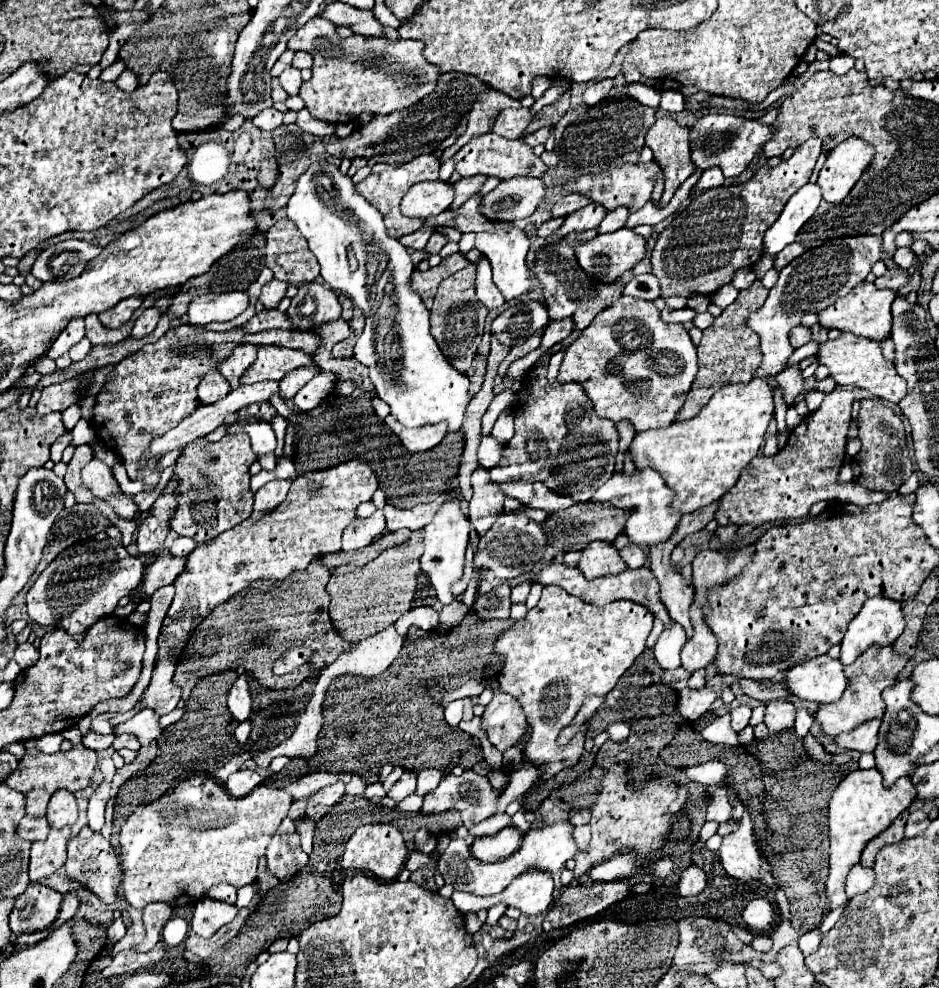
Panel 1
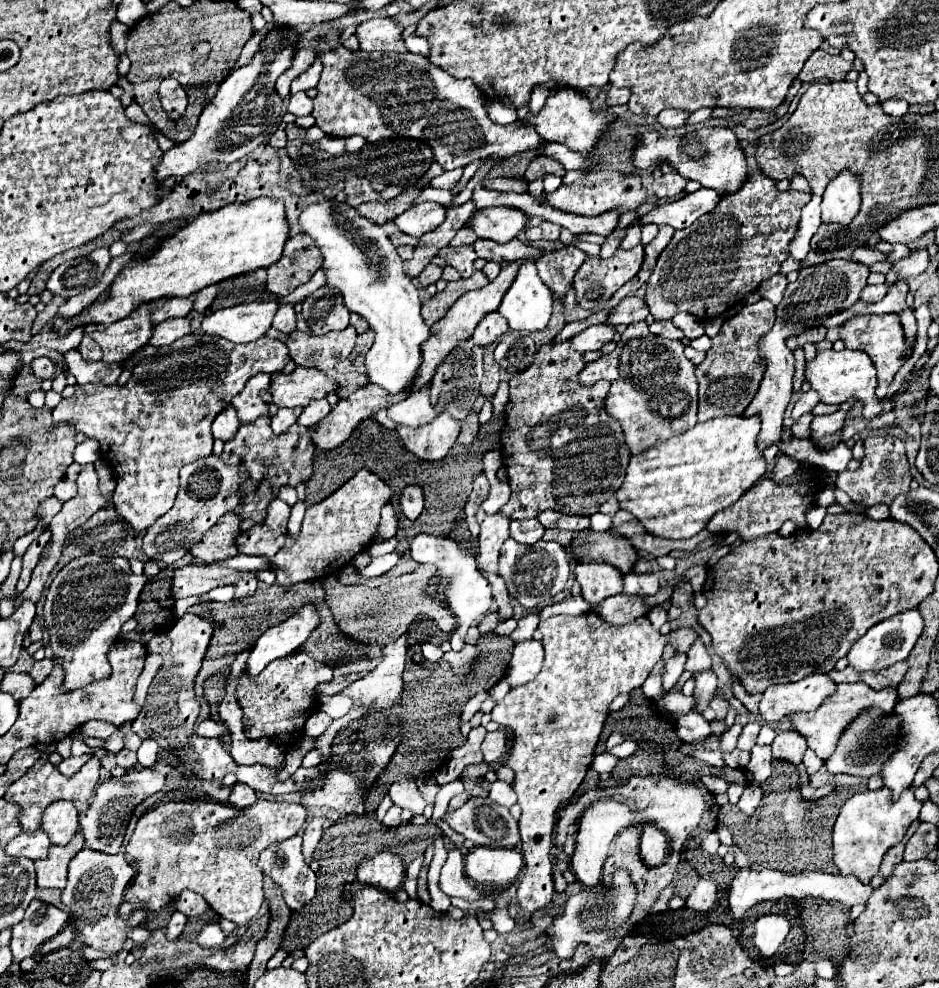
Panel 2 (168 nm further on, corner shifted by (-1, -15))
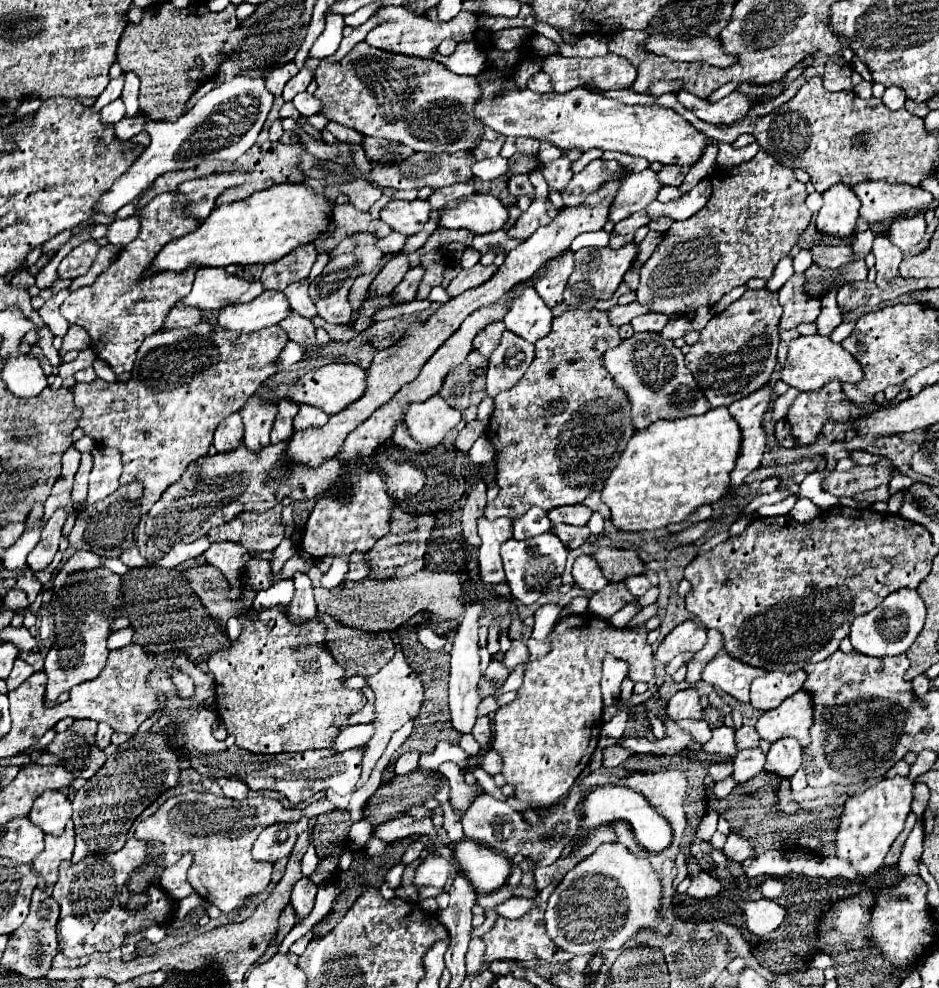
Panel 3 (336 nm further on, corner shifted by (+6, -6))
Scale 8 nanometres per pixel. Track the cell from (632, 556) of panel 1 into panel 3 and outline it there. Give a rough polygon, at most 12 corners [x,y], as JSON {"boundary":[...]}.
{"boundary":[[643,574],[631,576],[617,584],[633,596],[643,596],[651,588]]}

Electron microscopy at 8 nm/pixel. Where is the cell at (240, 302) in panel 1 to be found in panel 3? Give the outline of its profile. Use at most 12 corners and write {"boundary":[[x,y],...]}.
{"boundary":[[265,290],[249,304],[219,310],[231,332],[279,324],[291,306],[283,292]]}

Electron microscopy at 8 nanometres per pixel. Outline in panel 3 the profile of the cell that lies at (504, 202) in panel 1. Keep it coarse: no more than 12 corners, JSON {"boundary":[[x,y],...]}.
{"boundary":[[491,194],[443,208],[439,226],[473,234],[501,230],[507,208]]}

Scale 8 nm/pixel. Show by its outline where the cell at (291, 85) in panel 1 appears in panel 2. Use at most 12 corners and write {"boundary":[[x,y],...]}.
{"boundary":[[306,93],[290,97],[288,111],[296,117],[312,113],[312,99]]}

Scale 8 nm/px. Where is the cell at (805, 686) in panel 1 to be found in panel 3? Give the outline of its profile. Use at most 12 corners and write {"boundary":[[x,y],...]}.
{"boundary":[[805,670],[769,672],[751,684],[751,706],[771,710],[803,688]]}

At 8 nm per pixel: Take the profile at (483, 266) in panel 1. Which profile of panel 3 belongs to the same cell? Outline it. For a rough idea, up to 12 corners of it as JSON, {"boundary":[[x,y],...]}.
{"boundary":[[493,320],[477,334],[473,348],[489,356],[503,330],[503,320]]}

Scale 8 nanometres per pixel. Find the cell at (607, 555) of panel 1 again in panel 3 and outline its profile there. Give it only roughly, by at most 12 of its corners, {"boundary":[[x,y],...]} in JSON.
{"boundary":[[593,556],[575,558],[575,584],[599,592],[609,584]]}

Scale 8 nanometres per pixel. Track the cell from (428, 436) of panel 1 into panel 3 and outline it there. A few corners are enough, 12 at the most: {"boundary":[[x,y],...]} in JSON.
{"boundary":[[441,396],[405,410],[411,438],[437,446],[461,422]]}

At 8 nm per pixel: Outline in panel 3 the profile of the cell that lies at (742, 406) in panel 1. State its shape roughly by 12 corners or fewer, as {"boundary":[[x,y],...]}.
{"boundary":[[727,408],[635,432],[601,500],[657,530],[731,490]]}

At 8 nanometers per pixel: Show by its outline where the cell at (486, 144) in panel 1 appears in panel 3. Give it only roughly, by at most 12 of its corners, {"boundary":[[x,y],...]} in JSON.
{"boundary":[[593,160],[561,190],[565,206],[579,206],[623,168]]}

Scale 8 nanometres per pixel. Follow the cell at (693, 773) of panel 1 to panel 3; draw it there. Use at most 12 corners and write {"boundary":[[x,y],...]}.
{"boundary":[[761,748],[741,750],[733,758],[733,780],[743,784],[765,766]]}

